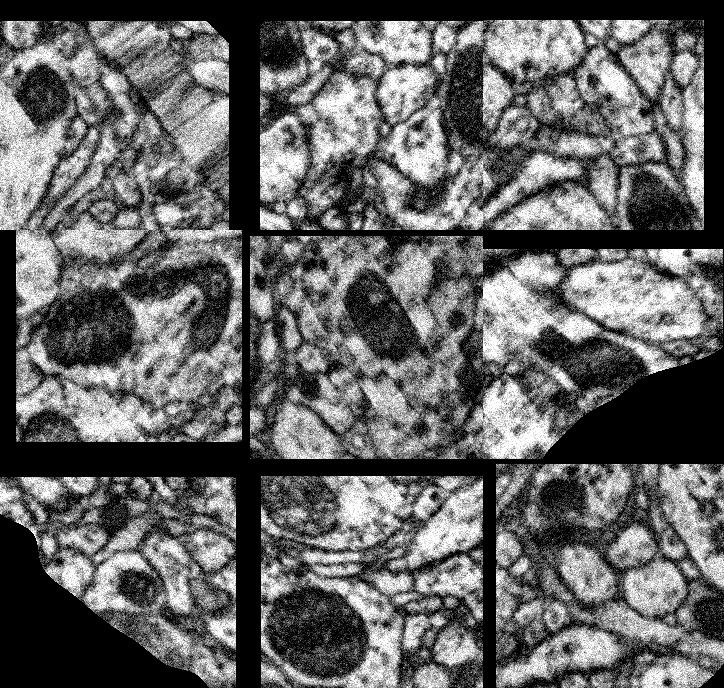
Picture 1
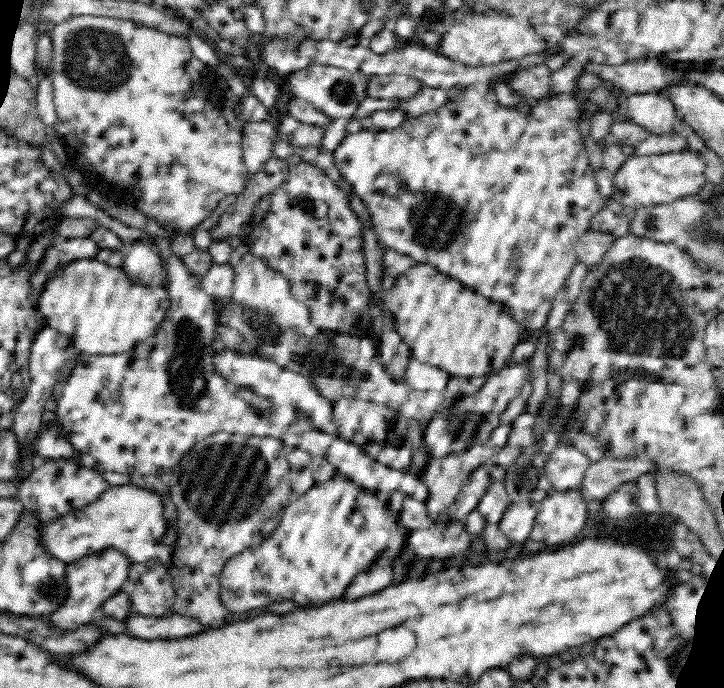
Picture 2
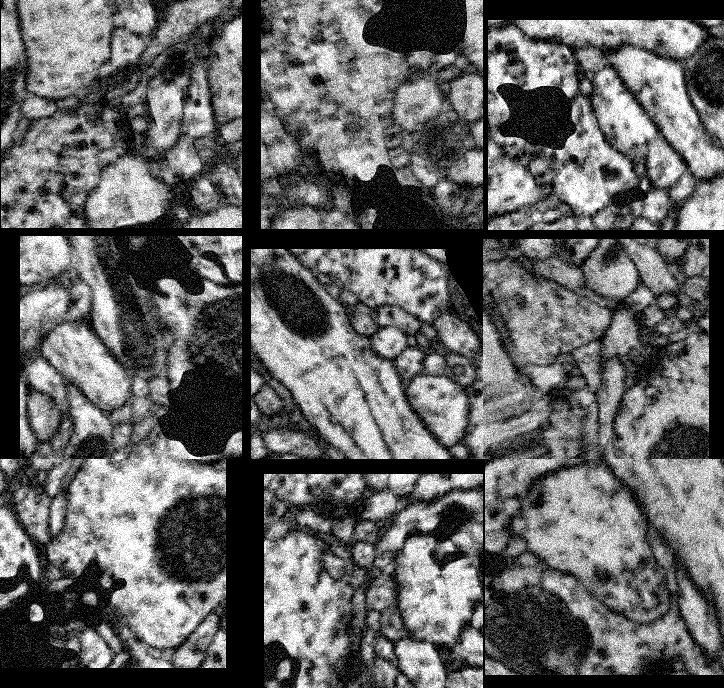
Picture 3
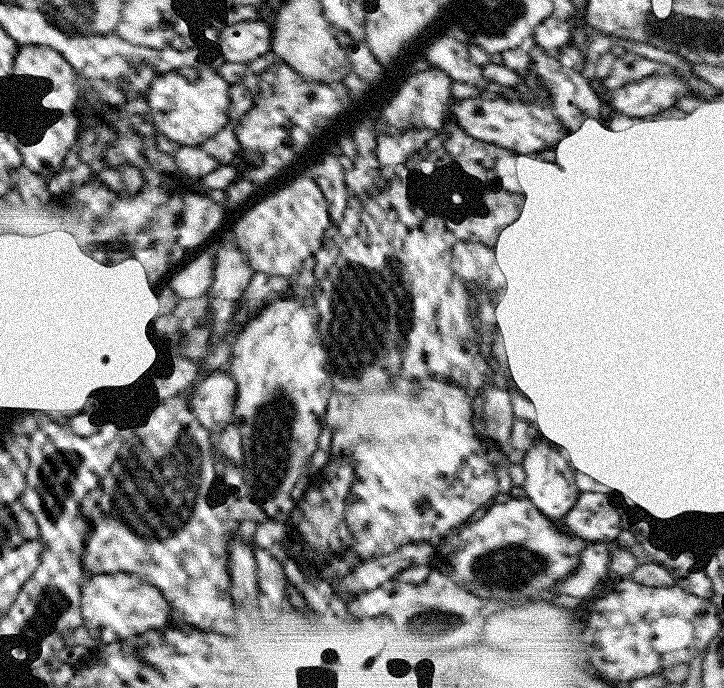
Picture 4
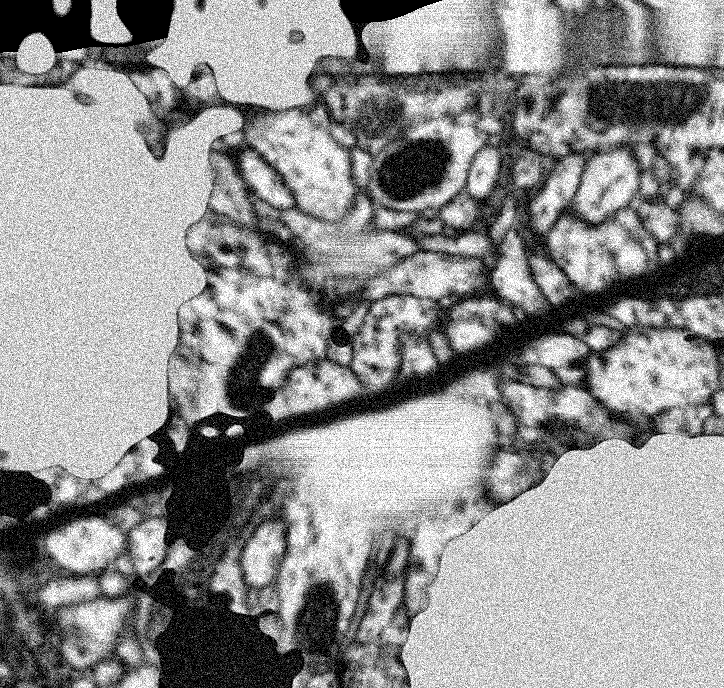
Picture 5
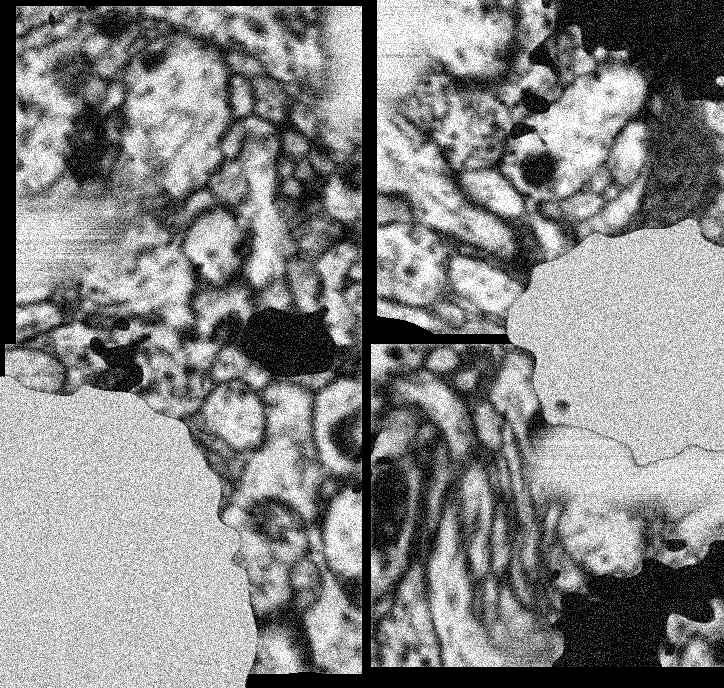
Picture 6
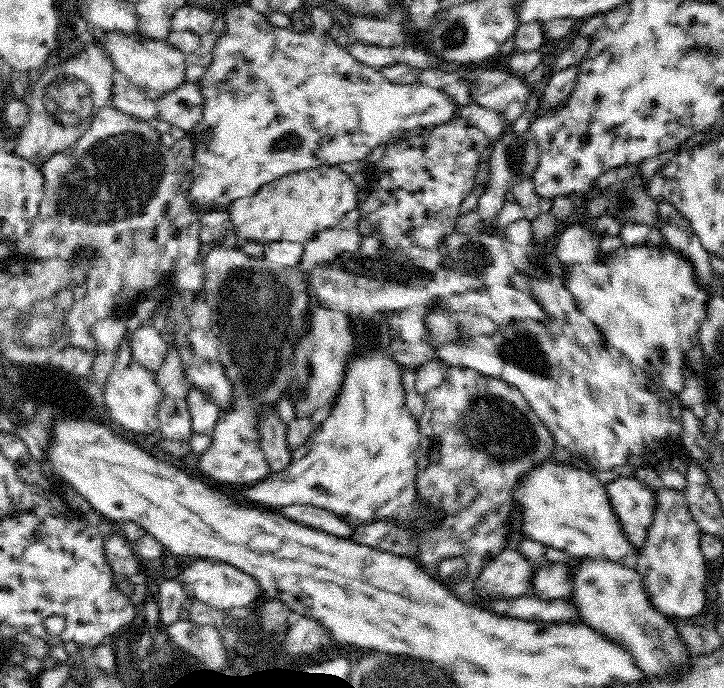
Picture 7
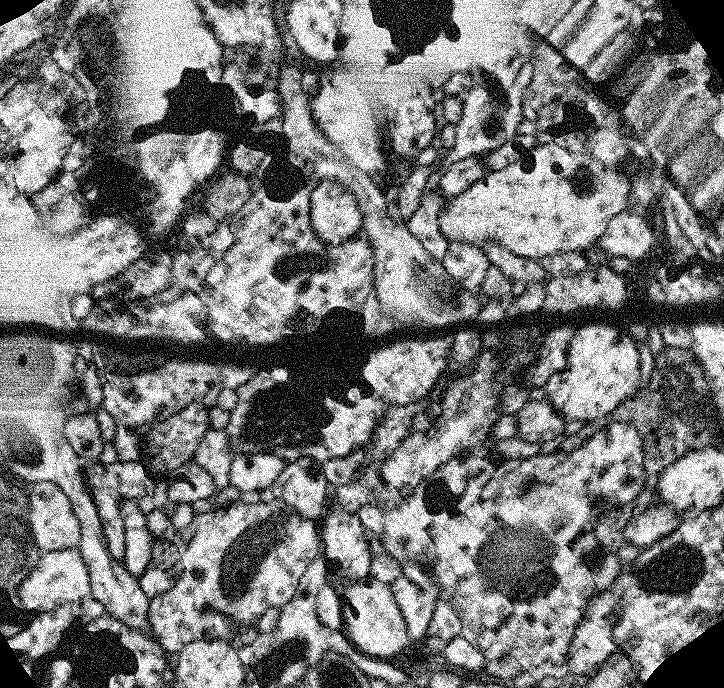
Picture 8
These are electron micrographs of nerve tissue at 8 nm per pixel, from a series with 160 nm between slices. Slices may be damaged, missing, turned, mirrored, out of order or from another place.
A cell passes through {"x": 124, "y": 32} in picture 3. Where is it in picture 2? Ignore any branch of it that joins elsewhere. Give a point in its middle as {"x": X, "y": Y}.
{"x": 419, "y": 375}

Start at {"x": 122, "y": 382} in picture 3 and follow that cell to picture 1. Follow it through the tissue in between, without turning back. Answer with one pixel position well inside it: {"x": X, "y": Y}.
{"x": 536, "y": 35}

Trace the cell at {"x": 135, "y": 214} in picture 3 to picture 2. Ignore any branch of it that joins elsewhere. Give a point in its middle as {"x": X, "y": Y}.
{"x": 254, "y": 284}

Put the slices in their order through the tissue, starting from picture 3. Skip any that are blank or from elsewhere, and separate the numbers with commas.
3, 2, 7, 6, 5, 4, 8, 1

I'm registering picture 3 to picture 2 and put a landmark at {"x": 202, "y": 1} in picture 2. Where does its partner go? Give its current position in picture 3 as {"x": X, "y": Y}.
{"x": 585, "y": 407}

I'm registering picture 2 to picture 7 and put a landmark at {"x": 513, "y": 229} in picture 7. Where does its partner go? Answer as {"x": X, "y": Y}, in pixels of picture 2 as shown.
{"x": 219, "y": 279}

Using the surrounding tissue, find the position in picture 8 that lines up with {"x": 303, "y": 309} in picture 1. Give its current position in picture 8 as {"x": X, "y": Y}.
{"x": 494, "y": 647}

